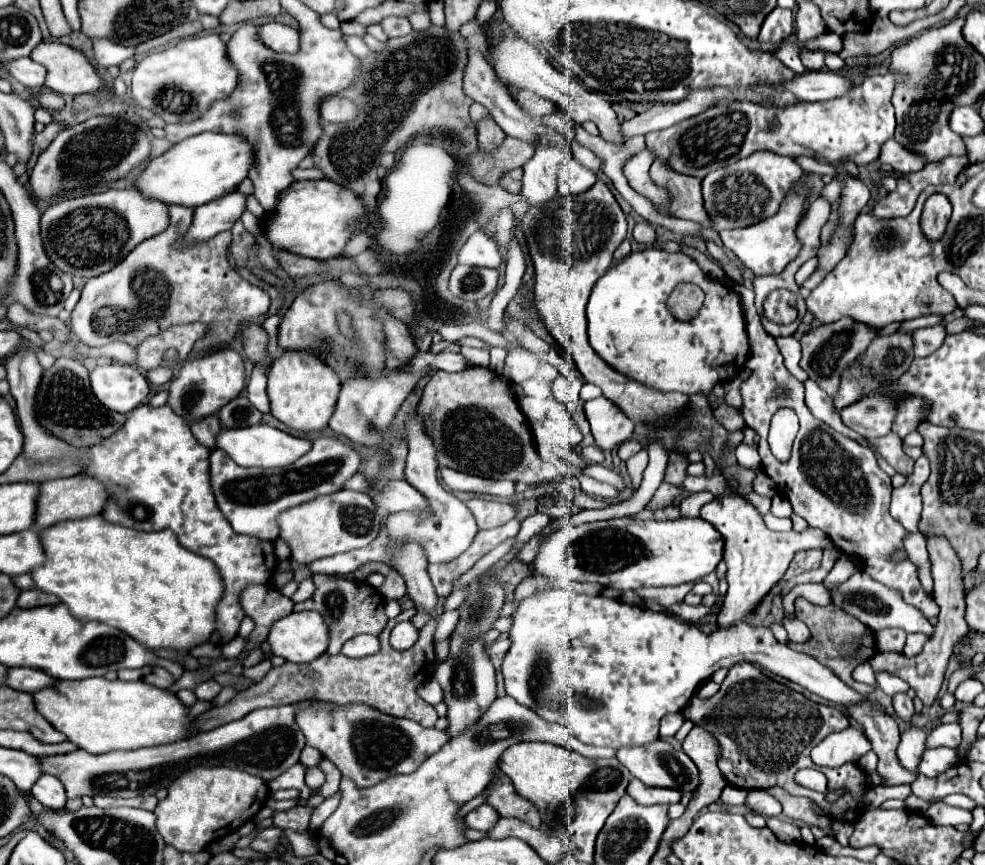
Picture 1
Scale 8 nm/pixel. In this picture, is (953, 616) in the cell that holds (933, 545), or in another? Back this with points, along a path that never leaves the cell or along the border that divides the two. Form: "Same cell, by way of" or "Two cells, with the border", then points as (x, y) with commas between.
Same cell, by way of (937, 558), (951, 614)

